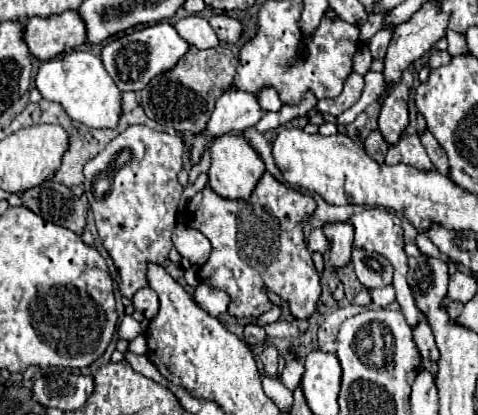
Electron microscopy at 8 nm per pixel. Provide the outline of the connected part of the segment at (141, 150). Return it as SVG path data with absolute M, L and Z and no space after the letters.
M129 126L97 158L85 164L85 196L89 198L99 238L119 270L119 292L127 298L147 286L147 262L165 262L173 248L171 232L183 192L177 182L177 172L183 168L183 150L185 144L177 134Z

